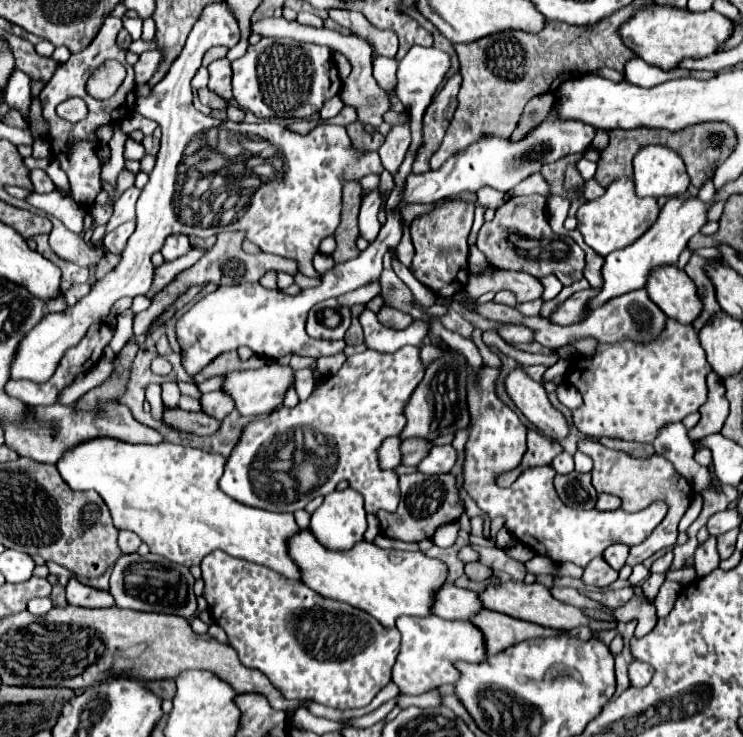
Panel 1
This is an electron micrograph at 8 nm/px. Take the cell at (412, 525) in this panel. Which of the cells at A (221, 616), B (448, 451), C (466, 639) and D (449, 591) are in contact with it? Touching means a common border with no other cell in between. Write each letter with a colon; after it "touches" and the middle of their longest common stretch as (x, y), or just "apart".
A: apart
B: touches (432, 474)
C: apart
D: apart

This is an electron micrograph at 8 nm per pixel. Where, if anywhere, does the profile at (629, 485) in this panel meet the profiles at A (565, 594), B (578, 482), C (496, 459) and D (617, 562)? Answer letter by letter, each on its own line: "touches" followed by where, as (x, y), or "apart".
A: apart
B: touches (592, 483)
C: touches (642, 509)
D: touches (628, 555)

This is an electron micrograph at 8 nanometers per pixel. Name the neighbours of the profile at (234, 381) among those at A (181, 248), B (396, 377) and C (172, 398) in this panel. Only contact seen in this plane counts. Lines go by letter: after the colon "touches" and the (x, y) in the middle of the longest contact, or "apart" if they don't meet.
A: apart
B: touches (269, 413)
C: apart

